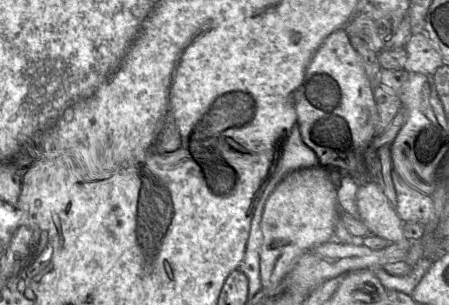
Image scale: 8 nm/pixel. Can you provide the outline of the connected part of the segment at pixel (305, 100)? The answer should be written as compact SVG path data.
M339 28L320 45L294 94L298 131L303 131L320 164L348 180L358 180L381 144L373 88L346 29Z

